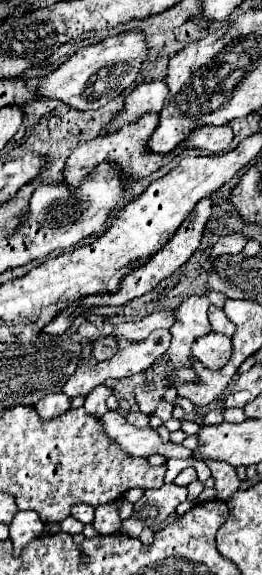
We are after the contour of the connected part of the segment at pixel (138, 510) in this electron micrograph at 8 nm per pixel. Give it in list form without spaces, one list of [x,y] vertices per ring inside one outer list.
[[[164,484],[158,490],[146,490],[142,498],[134,504],[132,516],[128,520],[122,520],[120,532],[132,538],[138,538],[144,526],[156,528],[184,500],[186,500],[186,488],[178,484]]]

